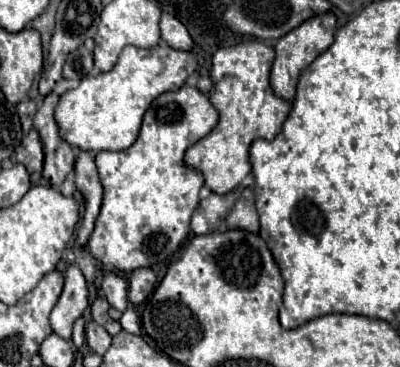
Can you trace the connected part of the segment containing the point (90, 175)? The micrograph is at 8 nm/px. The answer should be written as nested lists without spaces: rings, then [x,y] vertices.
[[[78,152],[76,164],[74,164],[74,184],[86,198],[86,214],[82,218],[76,244],[86,246],[90,232],[94,230],[94,220],[100,212],[102,204],[102,184],[98,178],[98,170],[94,164],[94,156],[90,152]]]

